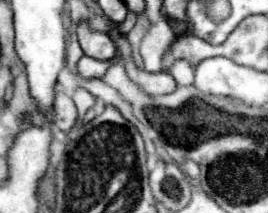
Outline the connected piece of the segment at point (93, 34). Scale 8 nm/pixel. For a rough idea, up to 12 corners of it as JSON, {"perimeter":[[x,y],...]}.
{"perimeter":[[88,20],[78,24],[76,36],[86,56],[114,60],[118,50],[106,32]]}

